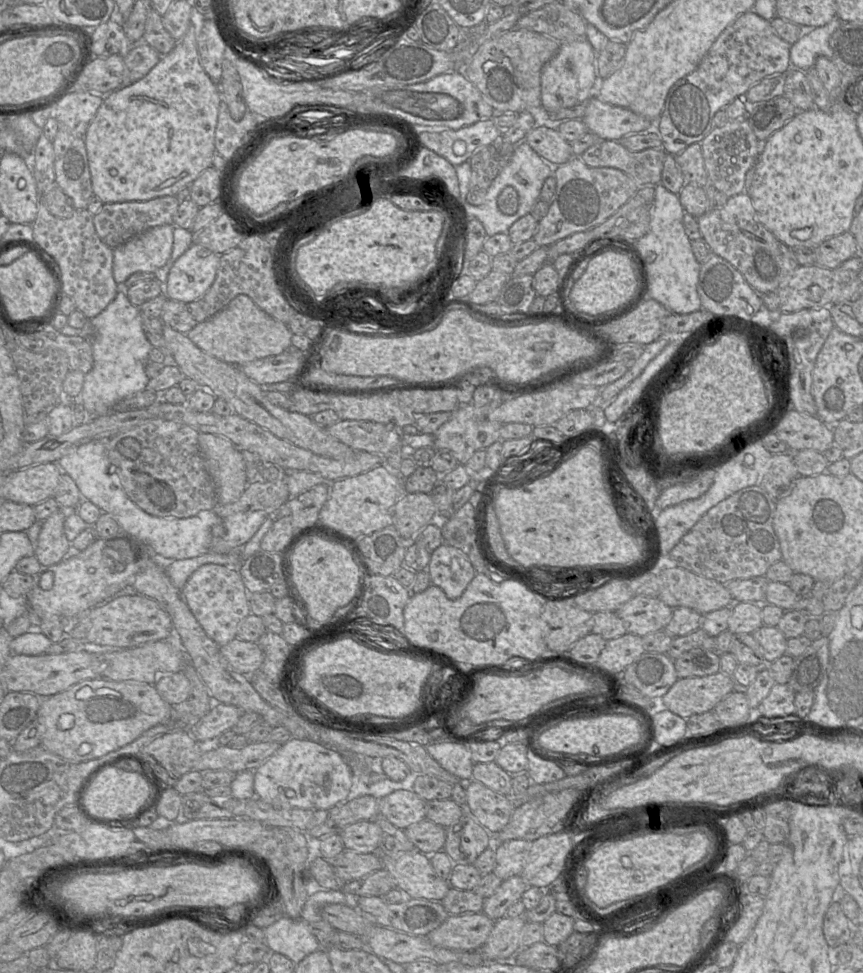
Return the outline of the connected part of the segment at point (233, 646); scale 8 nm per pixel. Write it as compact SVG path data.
M237 638L221 647L221 653L236 672L244 675L254 673L264 661L264 652L257 642Z

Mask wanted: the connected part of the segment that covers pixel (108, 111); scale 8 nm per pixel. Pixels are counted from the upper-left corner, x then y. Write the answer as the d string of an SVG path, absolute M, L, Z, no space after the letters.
M193 24L191 28L188 28L184 36L177 41L174 49L170 53L161 56L158 63L145 76L128 86L120 87L110 92L107 94L107 98L103 99L104 104L100 105L98 108L96 115L91 120L84 135L93 194L98 197L103 204L147 201L161 196L183 195L192 181L197 178L202 171L211 166L215 154L215 131L222 99L218 89L218 83L211 79L201 65Z

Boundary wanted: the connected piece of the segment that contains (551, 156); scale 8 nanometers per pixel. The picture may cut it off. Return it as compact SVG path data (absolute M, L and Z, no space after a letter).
M545 126L534 127L524 141L553 167L566 163L574 156L570 143L557 130Z

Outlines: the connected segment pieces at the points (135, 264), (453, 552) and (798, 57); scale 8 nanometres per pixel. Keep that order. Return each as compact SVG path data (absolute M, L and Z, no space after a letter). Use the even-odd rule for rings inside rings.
M173 224L151 227L114 247L114 280L123 284L133 273L153 273L165 265L172 253L174 227Z
M442 543L430 557L427 571L431 584L440 587L448 598L459 598L476 575L466 554Z
M835 17L825 26L814 28L809 33L802 35L790 48L791 68L810 69L815 67L818 56L831 59L833 50L830 46L830 38L842 23L842 20Z

